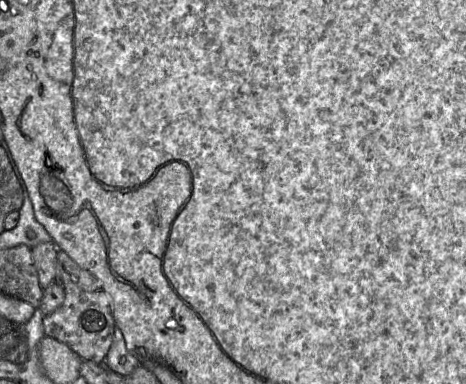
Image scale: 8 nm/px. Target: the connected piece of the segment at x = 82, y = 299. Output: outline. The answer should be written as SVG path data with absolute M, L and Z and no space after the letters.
M64 284L64 288L63 304L43 318L45 335L65 343L82 360L102 364L113 342L116 324L111 299L103 290L87 292L77 287L76 284Z

